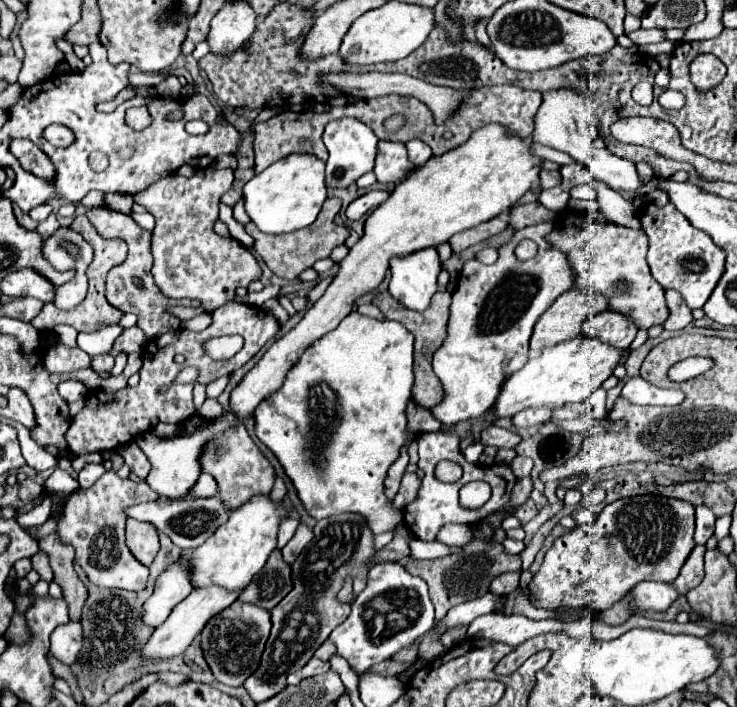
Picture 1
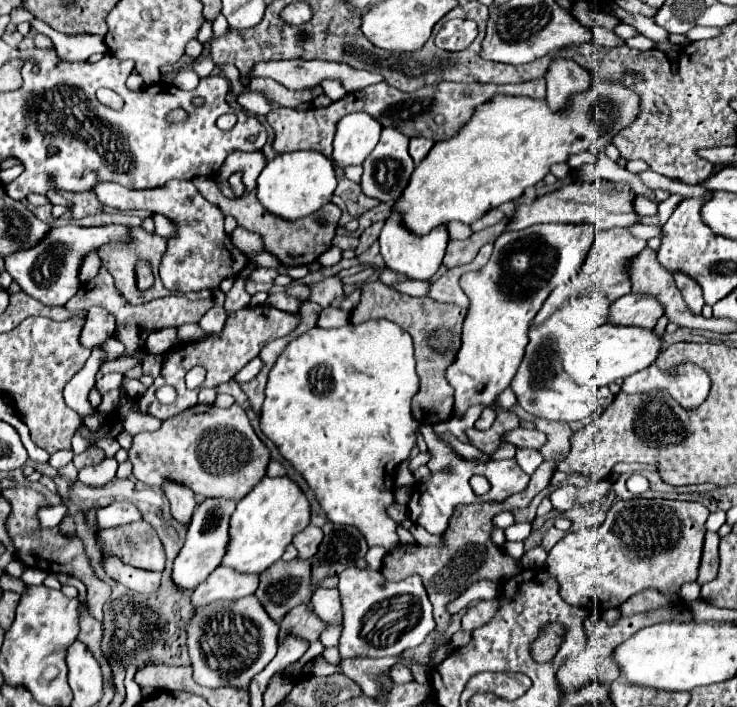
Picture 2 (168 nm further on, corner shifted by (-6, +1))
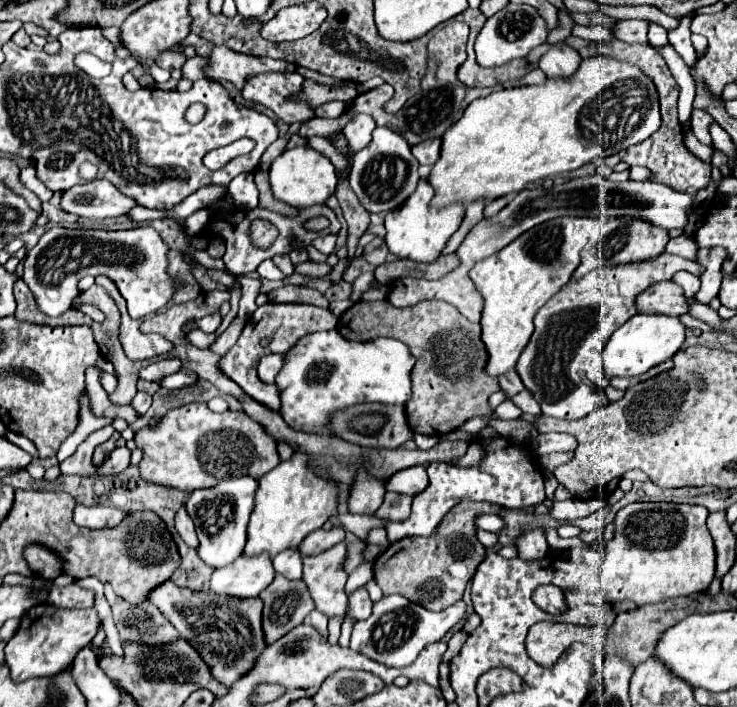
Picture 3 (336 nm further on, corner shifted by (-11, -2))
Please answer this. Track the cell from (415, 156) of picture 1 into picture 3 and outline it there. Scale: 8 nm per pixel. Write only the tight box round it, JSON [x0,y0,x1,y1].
[413,139,441,167]

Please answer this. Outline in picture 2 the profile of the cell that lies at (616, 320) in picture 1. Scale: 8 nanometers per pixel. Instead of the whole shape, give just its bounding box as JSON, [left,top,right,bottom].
[608,294,664,330]

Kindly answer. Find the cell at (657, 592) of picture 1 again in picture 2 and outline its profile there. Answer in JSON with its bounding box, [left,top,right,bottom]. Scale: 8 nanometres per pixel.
[678,582,700,602]

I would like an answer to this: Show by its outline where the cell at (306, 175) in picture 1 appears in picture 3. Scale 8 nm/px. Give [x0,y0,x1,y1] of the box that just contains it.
[269,147,337,207]

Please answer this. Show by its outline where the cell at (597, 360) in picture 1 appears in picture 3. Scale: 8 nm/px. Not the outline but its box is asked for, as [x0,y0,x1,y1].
[595,313,685,380]

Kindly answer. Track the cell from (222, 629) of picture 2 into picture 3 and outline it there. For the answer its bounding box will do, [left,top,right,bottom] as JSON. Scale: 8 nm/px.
[149,581,267,687]

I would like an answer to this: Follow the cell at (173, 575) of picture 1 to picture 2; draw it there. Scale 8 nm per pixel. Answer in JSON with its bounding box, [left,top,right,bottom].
[172,498,236,590]

